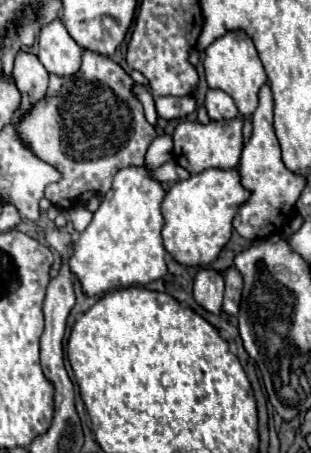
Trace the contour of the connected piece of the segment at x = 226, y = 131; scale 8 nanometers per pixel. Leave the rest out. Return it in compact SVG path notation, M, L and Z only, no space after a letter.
M242 117L230 121L210 121L206 125L200 123L180 123L172 135L174 139L174 159L180 167L184 167L190 175L198 175L206 169L236 169L240 163L242 151Z

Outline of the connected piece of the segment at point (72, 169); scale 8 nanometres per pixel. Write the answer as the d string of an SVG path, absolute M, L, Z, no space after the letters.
M84 51L82 67L76 75L72 77L50 75L44 105L42 101L38 101L34 109L22 117L22 121L18 123L18 135L30 145L30 149L42 161L54 165L62 173L62 179L46 189L46 199L58 209L74 209L84 207L92 195L104 195L110 189L116 171L124 167L142 167L144 153L148 145L156 139L156 129L144 119L142 103L134 95L132 77L112 59L100 57L98 53L92 51Z

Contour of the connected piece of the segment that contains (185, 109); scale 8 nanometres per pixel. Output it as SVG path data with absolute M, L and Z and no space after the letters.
M188 93L184 97L156 97L156 111L162 119L184 119L196 111L196 95Z

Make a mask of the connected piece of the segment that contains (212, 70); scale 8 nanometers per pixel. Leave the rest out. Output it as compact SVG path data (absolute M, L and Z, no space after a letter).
M230 31L224 37L218 37L208 49L206 49L206 59L204 59L204 71L206 71L206 81L210 89L220 89L228 93L240 115L242 117L252 117L252 111L258 107L258 91L266 83L266 73L264 67L258 59L258 53L254 49L254 43L250 37L242 31Z

